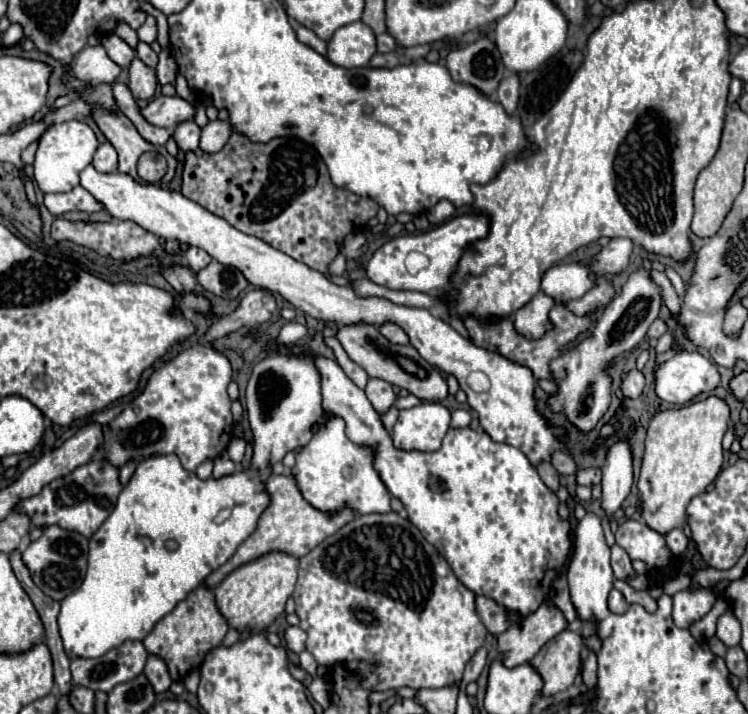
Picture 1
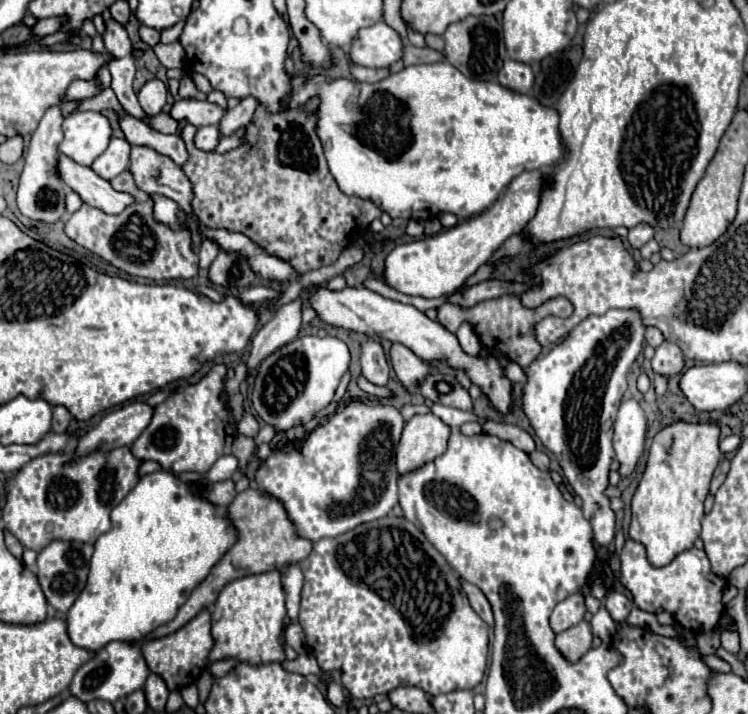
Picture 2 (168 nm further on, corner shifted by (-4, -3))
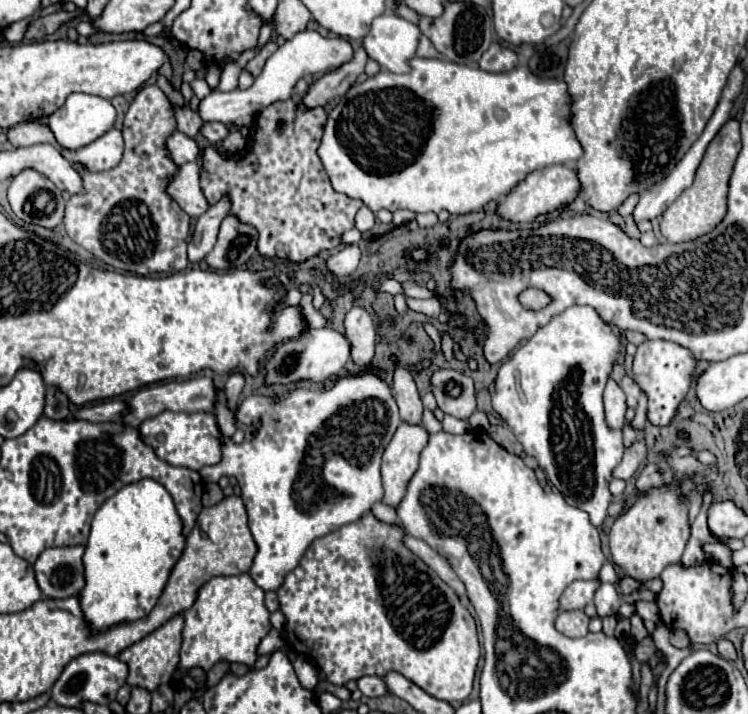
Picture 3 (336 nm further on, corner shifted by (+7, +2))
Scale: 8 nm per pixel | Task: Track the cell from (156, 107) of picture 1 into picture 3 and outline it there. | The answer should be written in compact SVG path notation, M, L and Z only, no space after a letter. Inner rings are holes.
M303 31L297 33L297 37L293 37L291 41L285 41L265 63L261 75L255 79L255 83L241 91L235 89L231 93L223 93L223 91L211 91L207 97L203 97L199 101L199 117L203 121L219 121L219 123L235 123L235 125L249 125L253 121L253 117L257 117L257 113L279 99L287 99L291 95L291 87L297 83L297 79L307 79L309 83L313 83L315 79L319 79L323 73L327 73L329 69L349 61L353 57L351 45L345 39L325 39L321 37L317 31Z

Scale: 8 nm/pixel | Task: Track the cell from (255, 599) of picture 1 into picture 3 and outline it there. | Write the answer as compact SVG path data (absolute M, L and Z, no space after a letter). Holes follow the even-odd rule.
M249 573L213 577L199 589L195 605L183 615L183 645L175 679L191 689L195 689L195 681L185 675L191 667L203 667L205 671L209 671L217 661L243 663L247 667L253 667L253 663L257 661L257 647L271 629L269 611L265 607L265 591L253 581Z

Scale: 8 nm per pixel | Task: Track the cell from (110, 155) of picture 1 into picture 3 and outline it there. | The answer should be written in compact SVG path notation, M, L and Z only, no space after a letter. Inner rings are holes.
M109 129L105 135L89 143L87 147L81 147L77 151L63 151L63 155L83 165L87 171L107 171L113 169L123 155L123 137L121 131Z

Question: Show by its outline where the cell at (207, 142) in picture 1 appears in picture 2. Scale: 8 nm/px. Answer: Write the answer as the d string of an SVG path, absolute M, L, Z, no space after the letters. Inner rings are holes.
M252 96L242 98L240 104L236 108L232 108L232 110L228 110L226 116L222 118L222 122L220 122L222 136L230 136L240 126L246 126L250 122L250 118L252 118L252 114L254 114L256 108L258 108L256 98L252 98Z

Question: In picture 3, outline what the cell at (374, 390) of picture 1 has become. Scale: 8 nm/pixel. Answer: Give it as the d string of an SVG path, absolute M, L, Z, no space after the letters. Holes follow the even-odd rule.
M355 305L345 317L345 337L351 345L351 359L359 367L369 367L375 355L375 327L371 313Z

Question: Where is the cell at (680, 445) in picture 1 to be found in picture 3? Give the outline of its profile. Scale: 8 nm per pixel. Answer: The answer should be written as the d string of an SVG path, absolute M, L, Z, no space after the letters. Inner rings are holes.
M673 477L671 483L637 491L637 501L615 519L609 533L609 547L615 565L627 575L647 581L655 579L667 565L681 559L689 537L691 525L687 497L681 491L681 479Z

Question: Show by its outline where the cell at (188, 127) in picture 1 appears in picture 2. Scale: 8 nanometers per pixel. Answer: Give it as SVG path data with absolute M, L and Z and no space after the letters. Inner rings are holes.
M202 126L198 128L198 134L196 134L196 146L200 150L214 150L220 142L222 134L220 134L220 128L218 126Z

